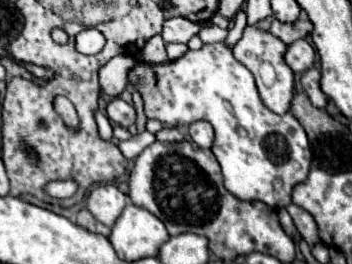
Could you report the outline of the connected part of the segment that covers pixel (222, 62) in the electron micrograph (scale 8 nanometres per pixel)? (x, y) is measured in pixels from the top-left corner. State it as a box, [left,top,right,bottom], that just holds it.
[130,43,312,209]

